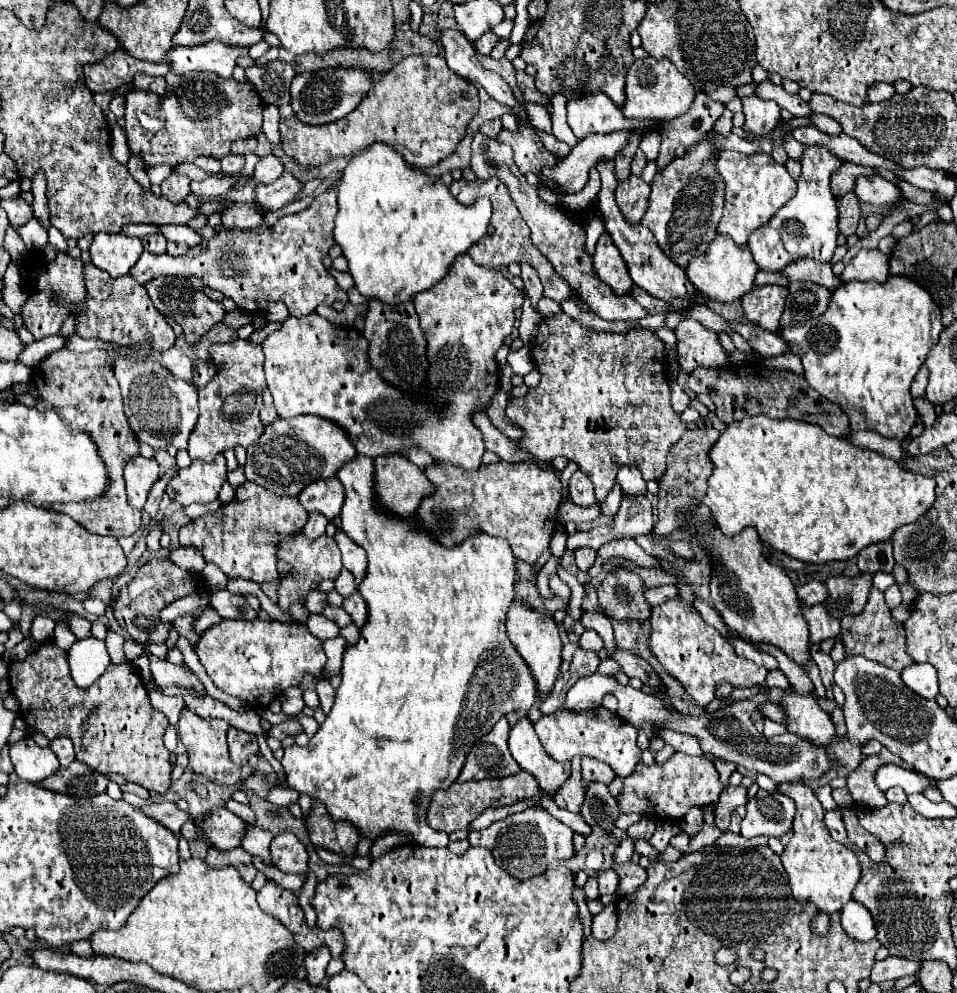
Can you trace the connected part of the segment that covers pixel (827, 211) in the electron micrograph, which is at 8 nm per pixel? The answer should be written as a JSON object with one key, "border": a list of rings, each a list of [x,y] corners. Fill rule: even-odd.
{"border":[[[807,147],[801,159],[803,173],[797,179],[797,193],[759,229],[749,235],[749,251],[765,271],[781,271],[797,259],[811,257],[817,261],[831,261],[837,239],[837,205],[831,193],[831,173],[843,161],[831,155],[825,147]]]}

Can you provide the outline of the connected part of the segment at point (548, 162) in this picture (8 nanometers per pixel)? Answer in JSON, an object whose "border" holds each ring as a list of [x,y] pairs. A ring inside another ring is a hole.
{"border":[[[517,119],[517,131],[507,131],[503,129],[497,139],[501,143],[507,143],[515,151],[515,163],[521,167],[521,172],[525,175],[528,171],[539,175],[541,169],[555,167],[563,157],[547,151],[537,135],[537,131],[527,123]]]}

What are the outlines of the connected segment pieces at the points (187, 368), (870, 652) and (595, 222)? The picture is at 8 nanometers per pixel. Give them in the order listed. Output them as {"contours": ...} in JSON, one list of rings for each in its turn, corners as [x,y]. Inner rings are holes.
{"contours":[[[[171,347],[169,351],[165,351],[161,365],[183,381],[191,381],[191,377],[193,377],[193,363],[179,347]]],[[[871,589],[869,601],[865,609],[859,615],[843,617],[841,619],[841,643],[845,647],[847,657],[863,655],[865,659],[871,659],[875,663],[881,663],[885,667],[891,667],[895,671],[905,669],[905,665],[911,665],[911,657],[907,655],[905,647],[905,629],[901,623],[897,623],[891,615],[891,609],[885,603],[885,597],[879,589]]],[[[593,217],[593,219],[585,225],[585,233],[587,234],[585,246],[587,252],[590,254],[594,253],[597,239],[601,237],[603,231],[605,231],[605,225],[603,225],[603,219],[599,219],[599,217]]]]}

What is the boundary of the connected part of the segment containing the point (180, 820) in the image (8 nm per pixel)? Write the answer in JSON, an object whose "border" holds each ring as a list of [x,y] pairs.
{"border":[[[155,801],[155,803],[149,803],[149,805],[141,805],[139,807],[147,817],[155,819],[157,823],[161,823],[163,827],[167,827],[175,837],[181,837],[179,829],[185,821],[189,821],[189,813],[177,809],[175,803],[169,803],[169,801]]]}

